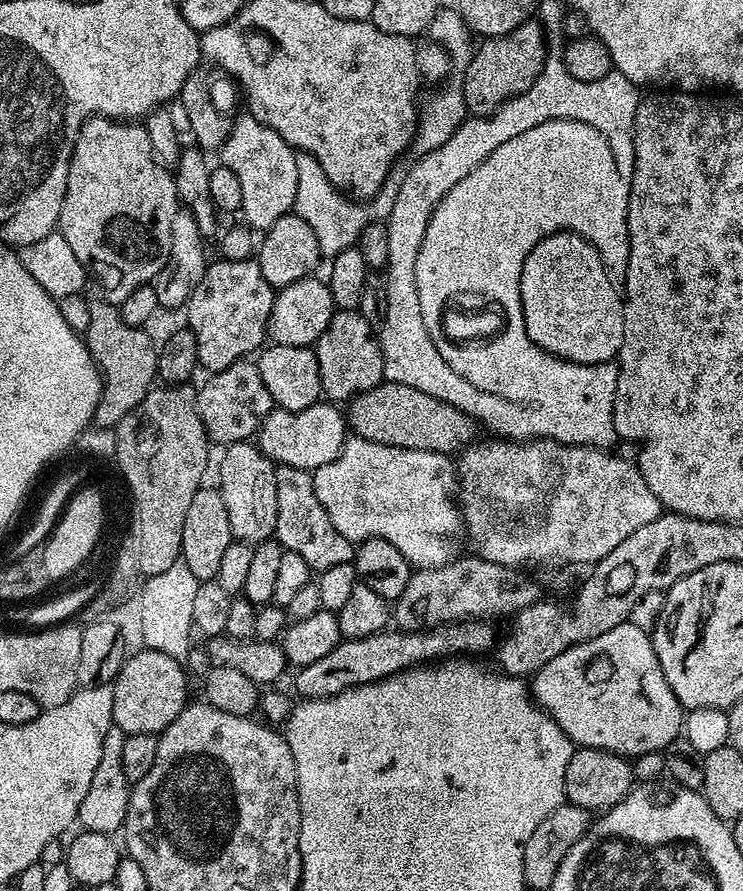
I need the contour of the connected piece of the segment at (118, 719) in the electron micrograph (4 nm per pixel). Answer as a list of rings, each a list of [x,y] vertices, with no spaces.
[[[141,647],[141,652],[136,652],[125,659],[120,673],[117,674],[112,684],[114,694],[114,710],[112,722],[117,728],[121,728],[127,735],[150,734],[156,736],[182,714],[182,710],[188,707],[189,673],[181,661],[160,653],[158,650]]]

